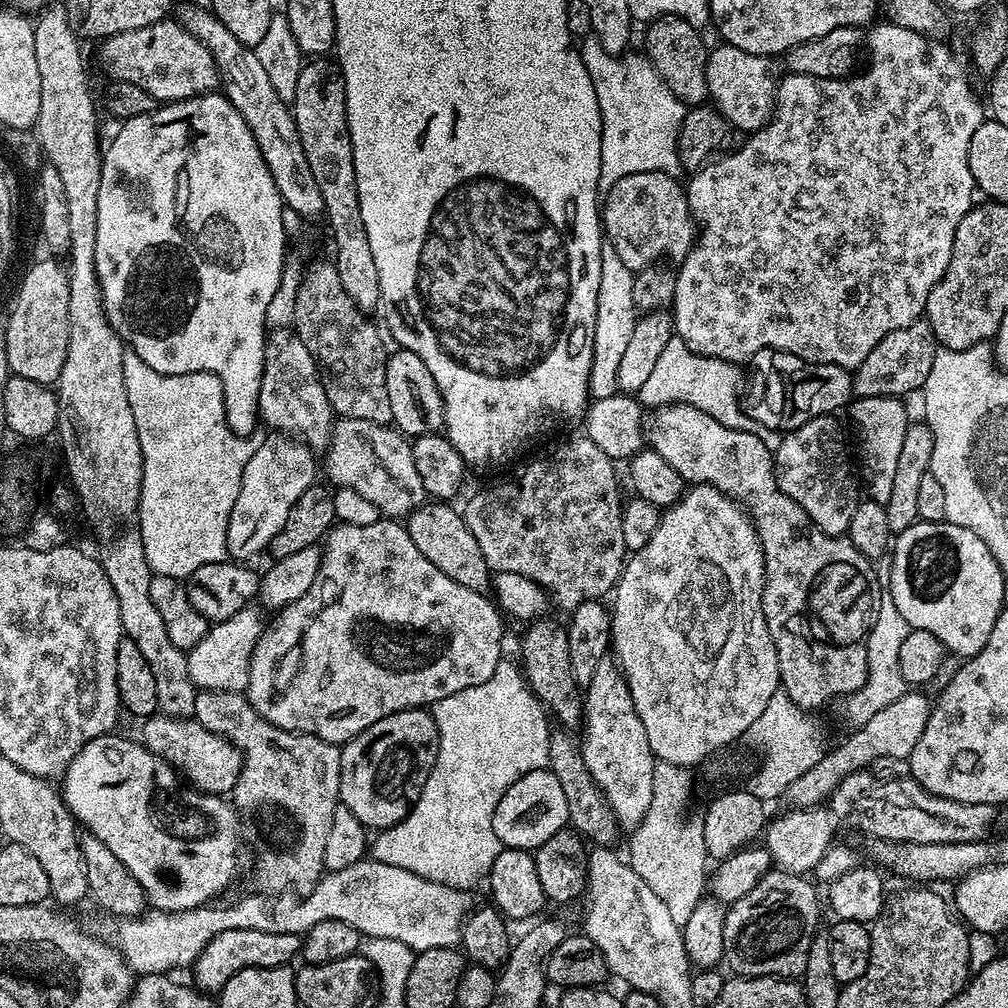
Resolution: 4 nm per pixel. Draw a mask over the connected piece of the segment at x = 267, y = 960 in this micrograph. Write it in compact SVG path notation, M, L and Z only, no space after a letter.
M222 930L206 946L191 965L190 973L196 979L195 987L208 994L220 989L243 968L282 968L291 965L300 954L301 937L297 934L266 934L266 930Z

